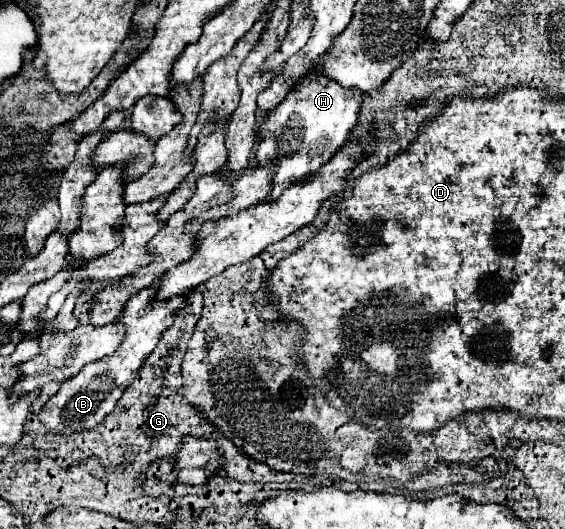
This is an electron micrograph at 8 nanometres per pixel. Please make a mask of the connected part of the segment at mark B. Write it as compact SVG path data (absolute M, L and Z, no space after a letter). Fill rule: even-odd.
M156 280L156 284L152 284L152 288L140 290L126 304L122 316L118 318L118 322L126 330L126 338L118 346L118 350L110 356L104 356L102 360L96 360L94 364L86 364L84 370L80 370L74 378L66 380L64 386L60 388L60 392L44 404L44 408L40 412L40 420L48 430L58 430L62 434L68 434L78 428L92 428L92 426L100 424L108 412L114 410L118 398L130 386L134 372L142 368L144 360L156 348L162 332L172 326L174 314L186 304L186 294L172 296L170 300L164 300L164 302L156 300L158 288L160 288L160 280Z

